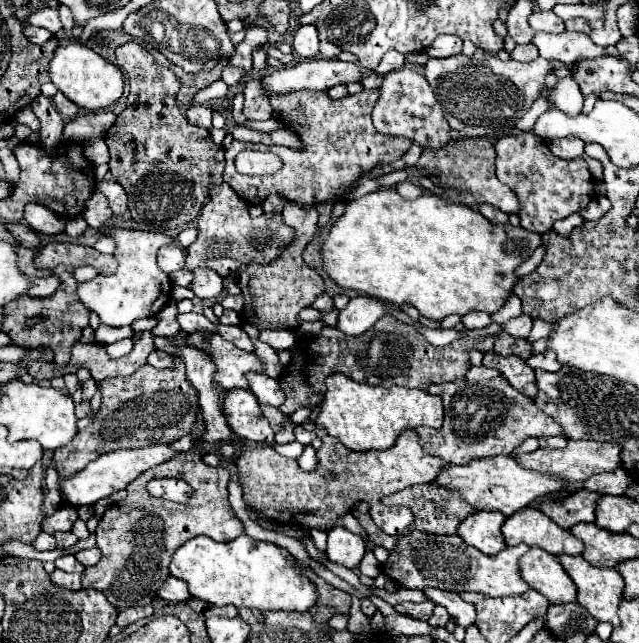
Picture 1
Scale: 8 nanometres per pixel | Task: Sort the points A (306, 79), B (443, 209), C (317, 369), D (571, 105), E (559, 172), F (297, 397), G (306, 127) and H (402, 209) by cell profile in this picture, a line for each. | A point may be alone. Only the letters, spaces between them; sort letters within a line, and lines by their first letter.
A
B H
C F
D
E
G

